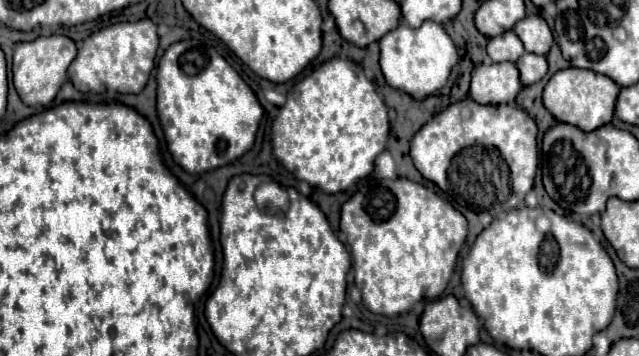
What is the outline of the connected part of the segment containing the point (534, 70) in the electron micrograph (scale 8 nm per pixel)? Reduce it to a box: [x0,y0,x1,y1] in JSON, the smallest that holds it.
[516,53,548,85]

